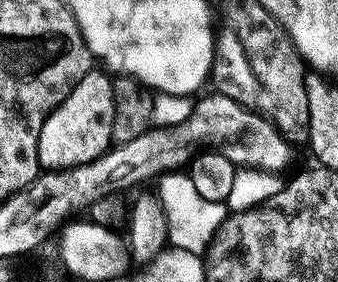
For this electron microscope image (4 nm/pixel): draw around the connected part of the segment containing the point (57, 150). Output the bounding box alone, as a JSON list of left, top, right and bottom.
[39,74,113,171]

